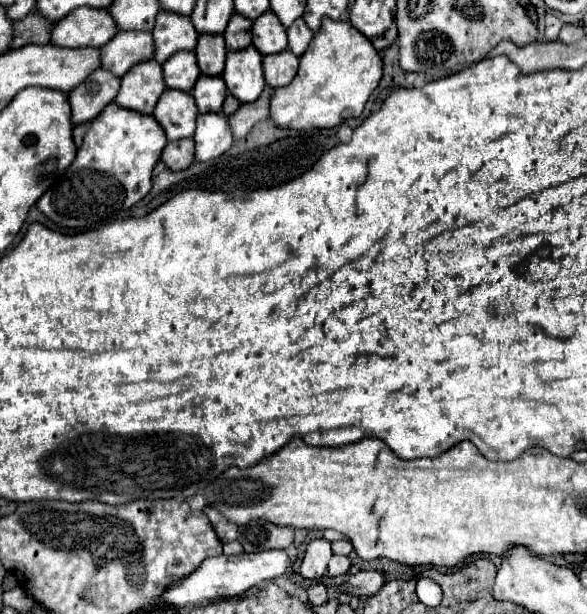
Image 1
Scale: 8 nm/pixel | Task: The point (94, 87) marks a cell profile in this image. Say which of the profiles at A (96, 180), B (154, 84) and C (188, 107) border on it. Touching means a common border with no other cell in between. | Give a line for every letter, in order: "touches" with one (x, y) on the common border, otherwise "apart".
A: touches (95, 116)
B: touches (118, 89)
C: apart

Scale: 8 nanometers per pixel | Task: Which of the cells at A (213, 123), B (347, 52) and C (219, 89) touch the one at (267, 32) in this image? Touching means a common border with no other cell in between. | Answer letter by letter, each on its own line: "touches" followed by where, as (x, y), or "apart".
A: apart
B: apart
C: apart

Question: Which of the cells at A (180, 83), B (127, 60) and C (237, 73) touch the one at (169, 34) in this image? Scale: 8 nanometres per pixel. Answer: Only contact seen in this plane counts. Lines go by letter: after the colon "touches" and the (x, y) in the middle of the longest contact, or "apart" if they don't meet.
A: touches (177, 52)
B: touches (154, 44)
C: apart

